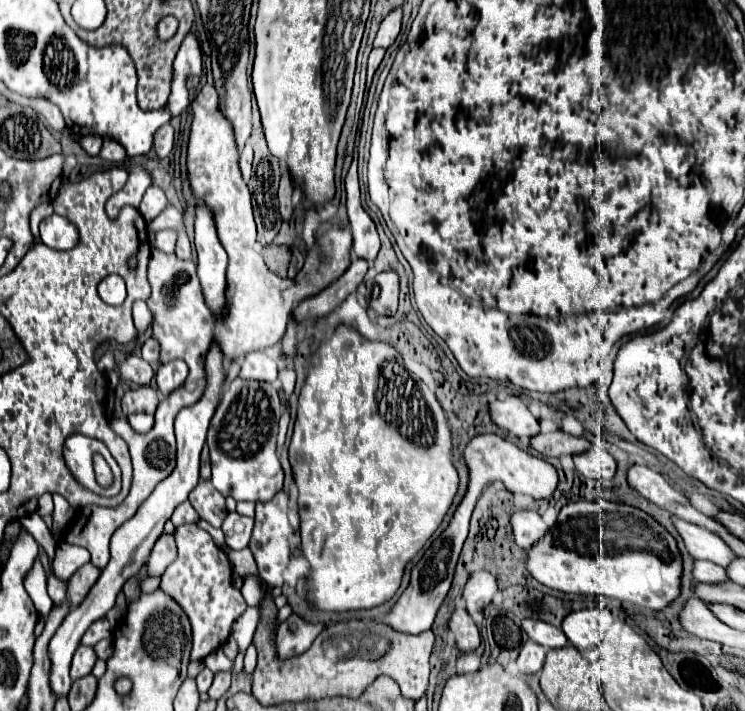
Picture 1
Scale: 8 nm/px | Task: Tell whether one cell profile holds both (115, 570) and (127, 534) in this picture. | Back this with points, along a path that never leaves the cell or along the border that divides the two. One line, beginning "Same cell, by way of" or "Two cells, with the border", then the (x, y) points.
Same cell, by way of (123, 552)

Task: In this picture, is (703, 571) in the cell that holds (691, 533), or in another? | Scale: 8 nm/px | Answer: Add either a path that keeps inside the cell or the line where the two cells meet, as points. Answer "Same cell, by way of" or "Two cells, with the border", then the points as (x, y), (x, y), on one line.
Two cells, with the border (695, 559), (711, 561), (725, 568)

